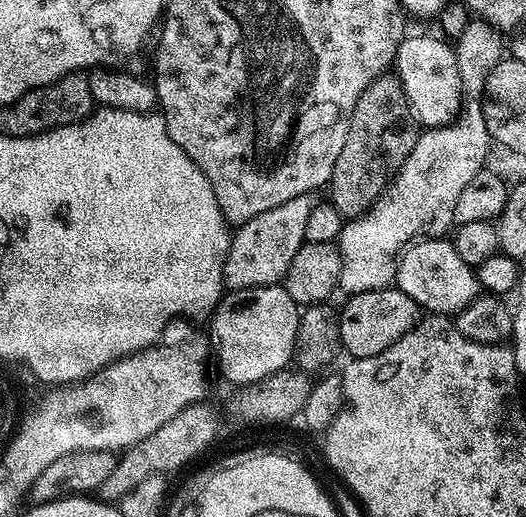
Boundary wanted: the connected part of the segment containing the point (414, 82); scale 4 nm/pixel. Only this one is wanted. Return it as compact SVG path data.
M428 34L405 37L397 46L394 57L394 74L404 90L408 108L413 118L424 128L453 123L464 101L456 51L443 37L435 37L431 38Z

